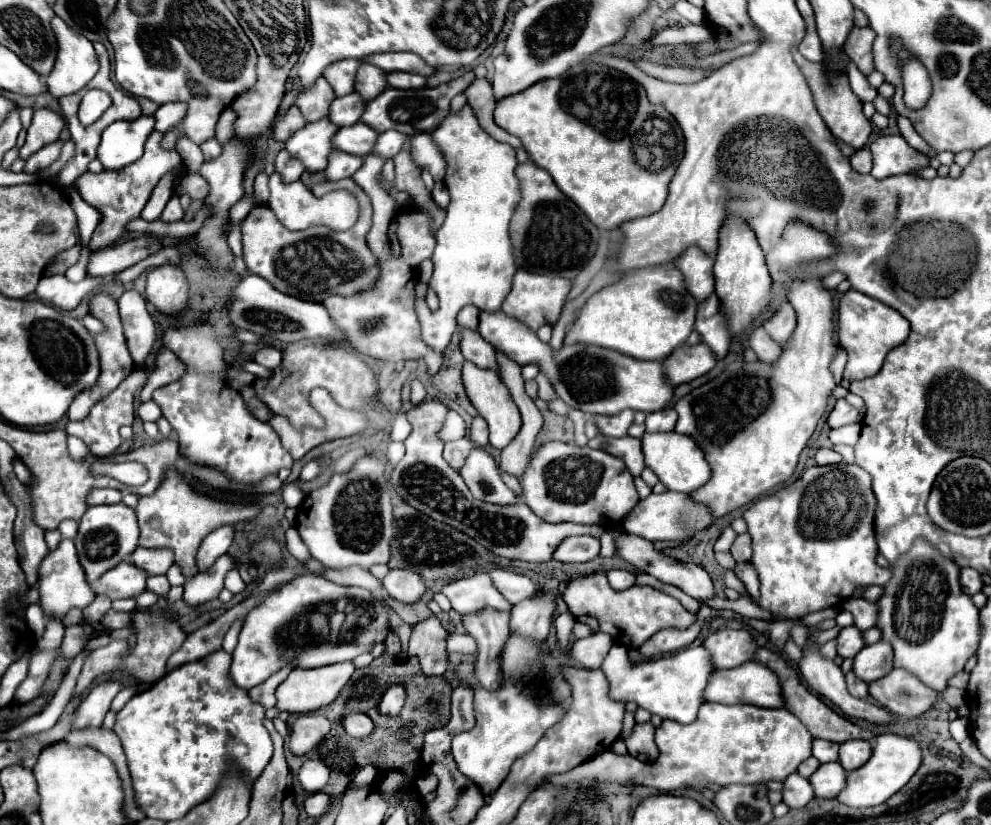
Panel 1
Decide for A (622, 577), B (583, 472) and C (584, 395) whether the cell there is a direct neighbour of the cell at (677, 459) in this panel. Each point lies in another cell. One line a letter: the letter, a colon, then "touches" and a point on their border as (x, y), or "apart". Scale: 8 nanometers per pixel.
A: apart
B: apart
C: apart

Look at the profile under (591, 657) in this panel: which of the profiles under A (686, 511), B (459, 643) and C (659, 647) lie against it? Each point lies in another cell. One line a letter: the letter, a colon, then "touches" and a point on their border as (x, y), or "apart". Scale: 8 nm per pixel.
A: apart
B: apart
C: apart

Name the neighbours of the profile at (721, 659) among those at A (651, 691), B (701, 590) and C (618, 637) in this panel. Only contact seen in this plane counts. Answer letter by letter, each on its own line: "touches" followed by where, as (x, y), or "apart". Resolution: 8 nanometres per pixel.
A: touches (709, 654)
B: apart
C: apart

